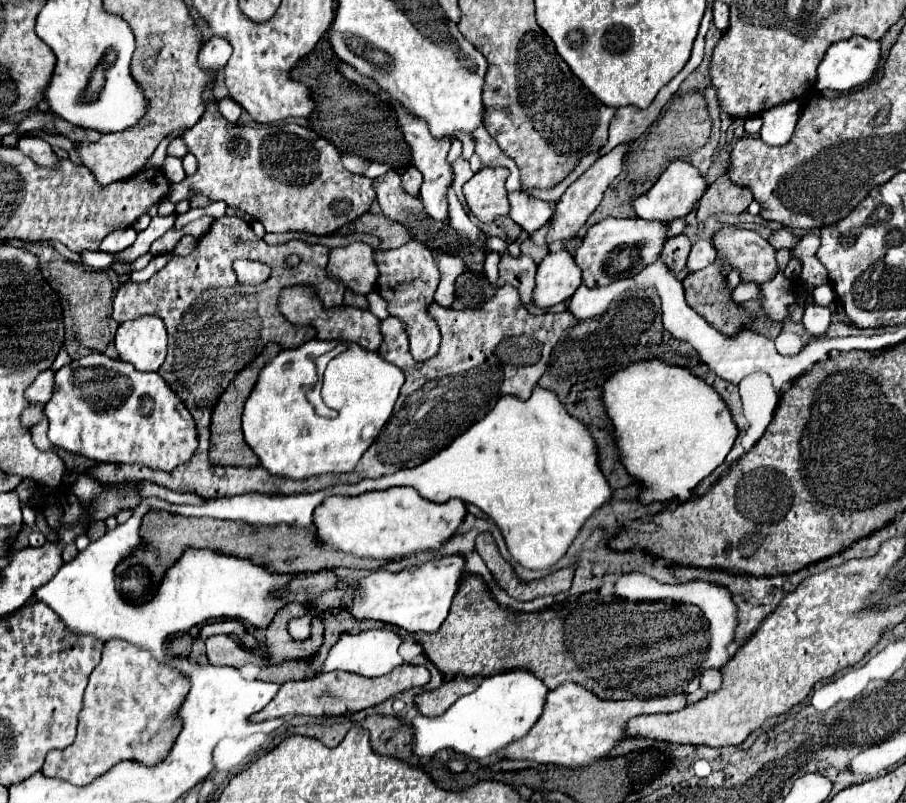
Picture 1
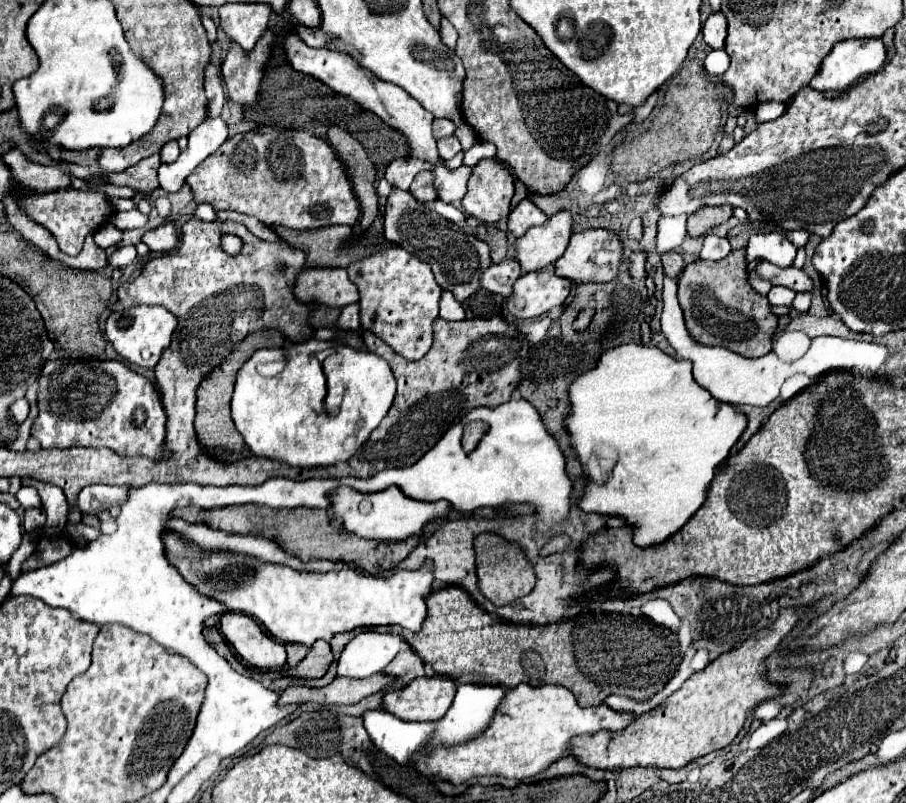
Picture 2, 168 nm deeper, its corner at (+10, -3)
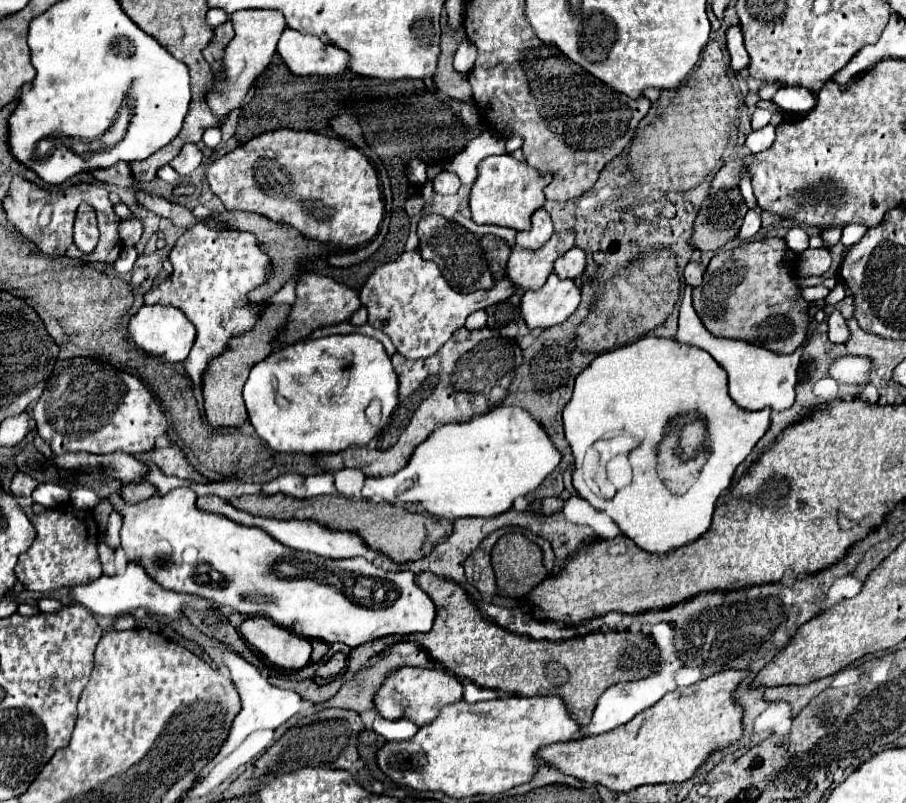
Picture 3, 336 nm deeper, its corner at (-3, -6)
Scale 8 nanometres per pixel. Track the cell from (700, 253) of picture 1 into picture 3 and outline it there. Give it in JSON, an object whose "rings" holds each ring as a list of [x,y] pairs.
{"rings":[[[756,206],[754,210],[748,210],[748,214],[744,218],[744,224],[742,224],[740,232],[738,232],[738,238],[750,240],[760,228],[762,228],[762,208]]]}

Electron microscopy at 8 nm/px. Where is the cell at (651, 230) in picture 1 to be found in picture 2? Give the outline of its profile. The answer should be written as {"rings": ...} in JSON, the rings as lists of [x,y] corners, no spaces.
{"rings":[[[585,229],[571,235],[569,247],[555,261],[555,273],[575,283],[609,283],[619,273],[623,263],[623,241],[609,229]]]}

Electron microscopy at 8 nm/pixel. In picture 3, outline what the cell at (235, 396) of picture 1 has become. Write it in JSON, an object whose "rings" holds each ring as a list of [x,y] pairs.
{"rings":[[[268,304],[250,332],[230,338],[226,350],[208,362],[208,368],[202,376],[202,393],[205,415],[212,426],[240,426],[244,424],[244,420],[248,420],[246,406],[242,400],[242,386],[248,380],[248,372],[252,370],[252,366],[264,360],[272,352],[272,340],[276,338],[280,324],[286,322],[288,312],[290,306]]]}

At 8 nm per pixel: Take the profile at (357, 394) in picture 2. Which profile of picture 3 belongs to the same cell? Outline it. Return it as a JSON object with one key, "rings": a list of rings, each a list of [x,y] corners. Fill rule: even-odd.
{"rings":[[[334,334],[318,340],[302,340],[292,346],[280,348],[254,366],[244,386],[248,420],[252,422],[256,434],[272,450],[304,452],[304,454],[338,452],[338,450],[346,450],[346,446],[364,446],[386,424],[386,418],[392,414],[394,406],[398,404],[396,394],[398,394],[398,378],[390,364],[390,356],[386,354],[384,346],[378,340],[362,334],[346,334],[346,336]],[[372,398],[381,400],[379,428],[372,426],[365,416],[365,410]]]}

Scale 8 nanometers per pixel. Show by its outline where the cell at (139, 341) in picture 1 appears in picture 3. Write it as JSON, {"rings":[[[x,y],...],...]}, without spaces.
{"rings":[[[154,304],[154,306],[142,306],[138,310],[136,316],[132,316],[132,320],[128,322],[128,332],[132,336],[132,340],[148,354],[156,354],[162,356],[168,362],[184,362],[190,354],[190,348],[194,344],[196,338],[196,328],[194,324],[184,316],[182,310],[178,310],[176,306],[162,306],[162,304]]]}

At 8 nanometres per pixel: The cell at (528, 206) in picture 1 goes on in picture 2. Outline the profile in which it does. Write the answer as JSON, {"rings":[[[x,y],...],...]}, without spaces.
{"rings":[[[523,199],[509,215],[509,231],[515,237],[523,237],[527,233],[527,229],[541,225],[545,221],[547,221],[545,213],[531,199]]]}

